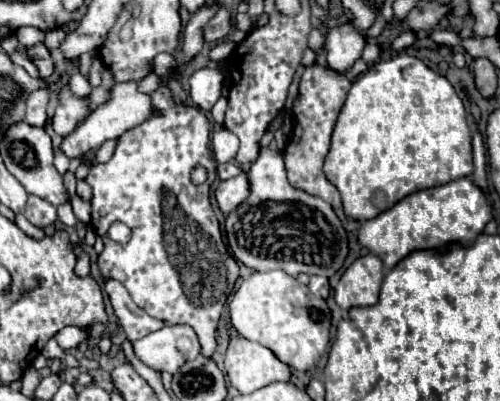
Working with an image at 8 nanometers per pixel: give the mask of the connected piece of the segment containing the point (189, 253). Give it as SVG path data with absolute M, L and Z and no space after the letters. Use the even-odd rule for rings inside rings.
M166 85L149 94L152 99L153 113L140 125L128 129L122 137L116 139L116 149L110 161L96 163L88 171L88 185L92 187L92 229L104 241L104 251L98 257L98 267L106 277L118 279L148 315L168 321L172 325L186 323L190 325L200 341L202 355L212 357L216 343L216 329L226 297L232 293L232 287L238 279L238 263L228 253L218 217L210 205L210 185L216 179L216 161L208 151L210 123L198 107L176 103ZM204 167L208 179L202 185L190 183L190 171ZM112 223L124 223L132 229L128 243L114 243L108 237Z

